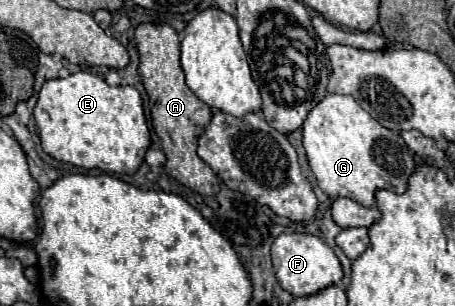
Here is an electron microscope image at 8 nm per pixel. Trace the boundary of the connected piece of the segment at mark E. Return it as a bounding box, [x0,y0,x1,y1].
[33,71,151,175]

